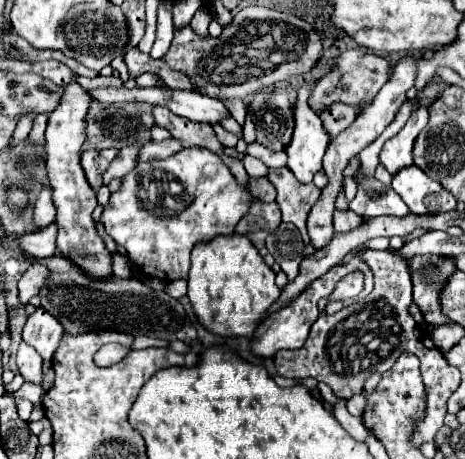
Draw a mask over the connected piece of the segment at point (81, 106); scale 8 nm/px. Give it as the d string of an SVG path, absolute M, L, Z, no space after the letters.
M70 83L66 87L66 101L58 105L58 111L54 111L48 117L48 129L46 129L46 169L48 169L48 179L52 185L52 199L56 205L56 227L58 227L58 237L56 237L56 247L62 257L70 259L76 267L80 267L84 273L88 273L92 279L108 279L112 277L112 257L102 241L102 237L96 231L96 223L92 219L92 211L96 207L96 193L86 181L86 173L80 165L80 151L82 143L86 139L86 113L88 113L90 101L86 101L86 91L78 83Z

